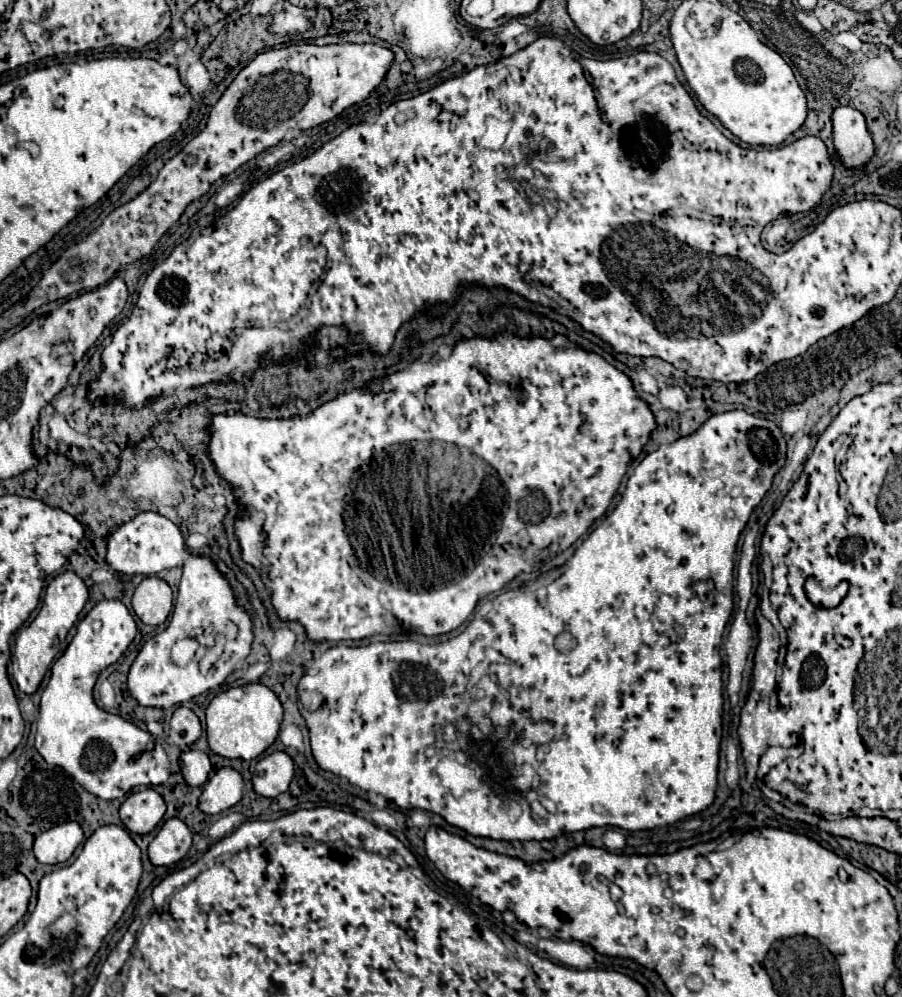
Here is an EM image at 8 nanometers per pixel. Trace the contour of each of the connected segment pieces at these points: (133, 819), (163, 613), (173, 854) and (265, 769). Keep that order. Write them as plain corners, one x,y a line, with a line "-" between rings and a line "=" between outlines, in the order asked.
153,788
133,792
119,808
125,828
135,834
149,834
161,822
163,814
165,802
=
157,576
143,578
135,588
131,606
143,624
159,626
167,620
173,608
173,592
169,584
=
169,818
149,844
149,860
155,866
179,862
191,848
191,830
179,818
=
273,752
261,758
253,772
253,788
257,794
275,798
289,788
293,778
293,760
285,752

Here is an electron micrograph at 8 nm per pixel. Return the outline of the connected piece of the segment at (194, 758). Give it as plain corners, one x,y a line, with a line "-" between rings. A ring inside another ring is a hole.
183,750
183,754
179,756
179,764
181,764
181,774
189,786
203,786
207,782
211,772
211,762
205,752

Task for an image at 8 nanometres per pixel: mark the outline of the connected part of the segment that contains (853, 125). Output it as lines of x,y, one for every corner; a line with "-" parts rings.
841,106
833,112
833,142
847,168
859,168
873,156
873,140
861,112

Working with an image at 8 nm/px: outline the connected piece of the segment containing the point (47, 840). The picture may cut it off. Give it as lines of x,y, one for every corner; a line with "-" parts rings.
65,822
39,834
35,838
33,850
39,862
59,864
59,862
67,862
81,842
83,842
81,826
77,822

